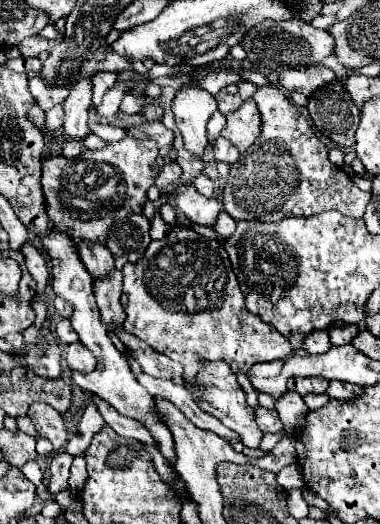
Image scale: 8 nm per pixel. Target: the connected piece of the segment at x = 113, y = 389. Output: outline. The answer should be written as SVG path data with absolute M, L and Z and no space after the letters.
M51 222L51 230L47 230L47 234L39 234L37 238L41 240L45 254L51 260L53 292L73 306L73 318L69 318L71 324L73 324L73 330L79 334L81 342L87 346L87 350L91 350L95 354L95 358L97 358L97 366L95 366L93 372L89 372L89 374L71 372L73 382L79 388L83 388L83 390L87 390L91 394L97 394L99 398L109 402L119 414L129 416L129 418L137 418L137 422L141 422L149 430L149 434L155 438L155 444L157 444L159 452L165 456L167 464L173 468L175 482L183 482L179 478L179 474L175 472L175 446L173 446L175 442L171 438L171 430L167 430L167 426L159 420L159 416L157 416L157 412L153 408L155 402L153 402L151 394L147 394L147 390L143 390L143 386L135 380L125 356L113 346L113 342L109 338L109 330L107 330L107 326L103 326L103 320L99 318L99 308L95 306L93 278L91 278L91 274L87 274L87 268L83 266L83 262L81 262L81 258L77 254L73 236L69 234L69 230L59 230Z

